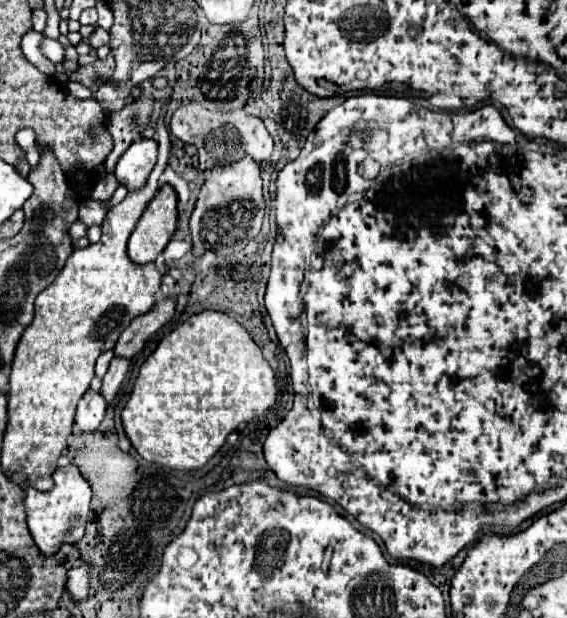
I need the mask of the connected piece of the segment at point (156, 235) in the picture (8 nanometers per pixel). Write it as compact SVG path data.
M161 184L129 238L131 260L137 264L153 262L157 254L167 246L175 230L177 230L177 192L169 184Z

